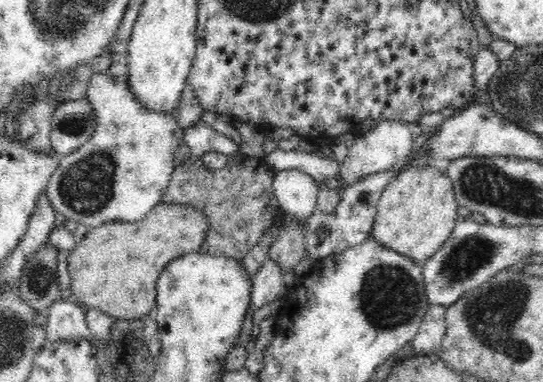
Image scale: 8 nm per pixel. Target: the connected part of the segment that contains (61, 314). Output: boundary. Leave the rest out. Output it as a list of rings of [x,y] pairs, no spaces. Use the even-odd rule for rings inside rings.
[[[60,299],[48,308],[46,338],[51,342],[67,342],[73,338],[92,337],[84,307],[75,301]]]

